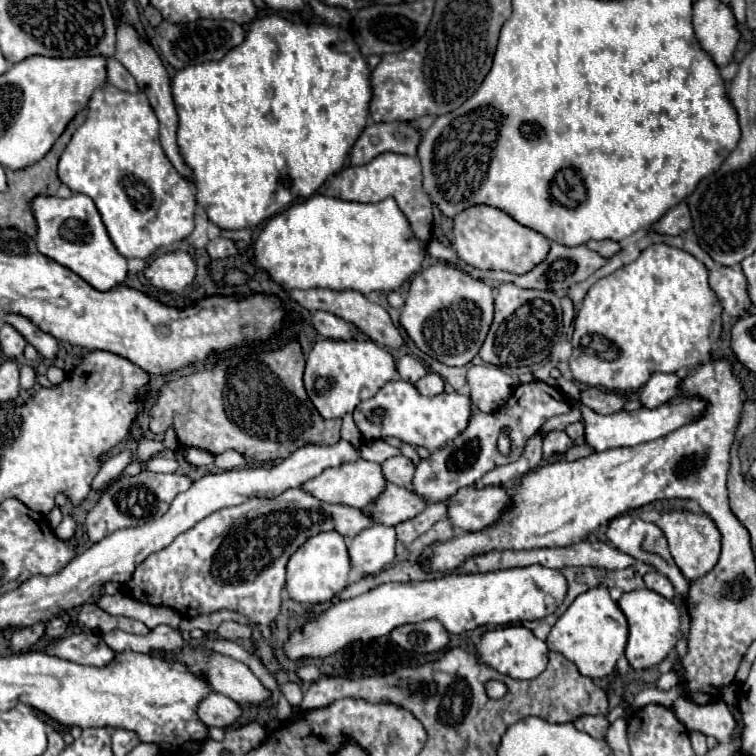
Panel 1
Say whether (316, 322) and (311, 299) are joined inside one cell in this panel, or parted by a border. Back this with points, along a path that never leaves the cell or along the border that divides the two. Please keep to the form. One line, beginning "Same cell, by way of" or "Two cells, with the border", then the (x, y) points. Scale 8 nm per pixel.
Two cells, with the border (311, 313), (323, 311), (334, 314), (340, 319), (345, 320), (345, 322), (354, 324), (358, 334)

